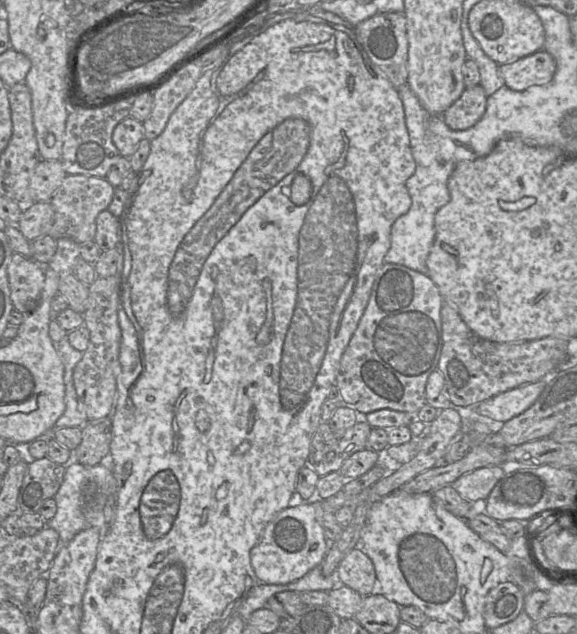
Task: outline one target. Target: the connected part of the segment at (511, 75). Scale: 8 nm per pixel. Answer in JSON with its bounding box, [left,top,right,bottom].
[499,49,557,91]

